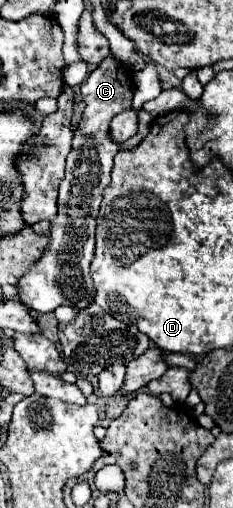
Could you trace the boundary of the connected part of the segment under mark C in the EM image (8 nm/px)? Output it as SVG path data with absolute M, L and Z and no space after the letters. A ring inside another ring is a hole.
M111 55L91 71L81 85L81 99L87 103L83 117L73 133L73 147L67 155L65 177L59 185L57 217L51 221L51 235L45 253L21 275L17 283L19 301L37 313L51 313L59 305L69 305L75 309L85 309L93 303L95 287L89 271L89 263L95 251L95 217L99 213L103 189L109 185L109 173L113 167L113 157L119 145L109 139L109 123L115 115L131 109L133 101L133 81L131 71Z

